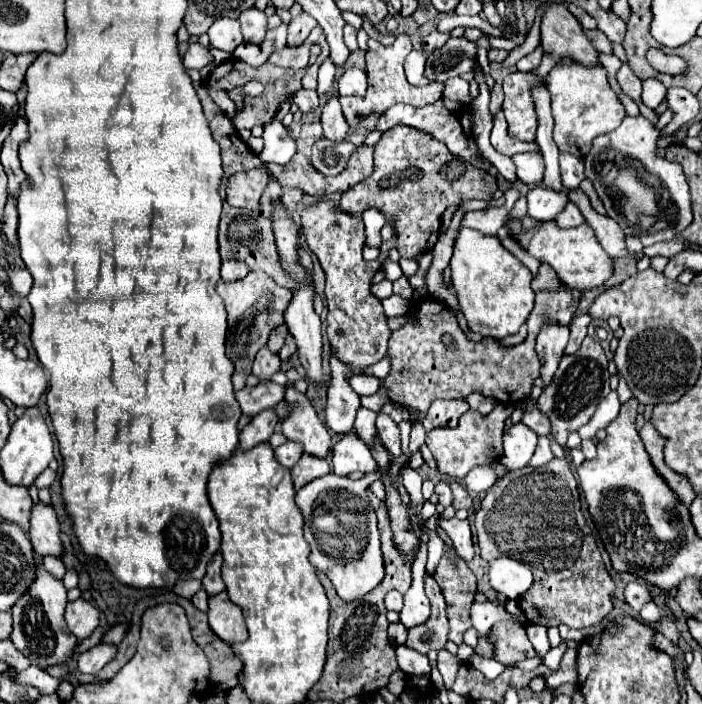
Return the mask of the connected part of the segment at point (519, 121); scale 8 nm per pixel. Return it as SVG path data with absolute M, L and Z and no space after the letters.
M514 71L506 75L502 81L508 133L514 139L520 139L520 141L536 139L538 117L536 117L534 99L532 99L532 89L536 85L546 85L544 77L522 73L522 71Z

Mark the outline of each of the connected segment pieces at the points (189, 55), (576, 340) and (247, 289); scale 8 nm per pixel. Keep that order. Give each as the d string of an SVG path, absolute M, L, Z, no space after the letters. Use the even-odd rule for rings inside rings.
M190 43L190 47L188 47L186 55L182 57L182 61L184 61L184 67L186 67L186 69L196 69L196 71L200 71L204 65L208 65L208 63L214 61L214 59L212 59L212 55L208 53L206 47L202 47L200 43Z
M588 313L578 315L578 317L572 321L572 325L570 325L570 341L568 341L568 345L566 345L566 355L574 355L574 353L580 349L584 337L586 337L586 329L588 329L590 321L592 321L592 319L590 319Z
M250 271L244 279L224 283L220 281L216 287L218 295L226 303L228 311L228 337L226 337L226 351L230 359L234 361L234 391L240 391L246 385L246 377L252 373L252 361L256 353L268 343L268 337L274 327L284 323L284 311L288 303L292 301L292 291L286 287L280 287L270 275L264 271Z

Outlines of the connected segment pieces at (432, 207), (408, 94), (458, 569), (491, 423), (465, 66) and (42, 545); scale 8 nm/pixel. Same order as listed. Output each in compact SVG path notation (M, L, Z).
M396 125L382 133L378 145L374 147L374 173L362 183L350 187L342 193L338 207L348 215L362 215L366 209L374 207L384 217L386 223L394 225L398 233L398 245L402 257L416 257L418 253L430 251L438 241L440 217L450 205L458 205L470 199L492 199L498 185L496 179L472 163L452 155L444 143L416 131L414 127Z
M398 35L396 41L390 47L384 47L382 43L378 43L374 39L368 39L368 51L366 51L368 89L366 89L366 97L358 97L358 105L352 105L352 97L340 97L342 111L344 111L344 117L346 117L348 125L356 125L368 113L384 113L386 109L390 109L396 103L408 103L408 105L414 105L414 107L424 107L424 105L432 105L438 99L442 99L444 83L430 83L426 87L412 87L406 81L404 59L410 51L412 51L412 43L410 43L408 35Z
M446 555L438 565L436 577L442 595L446 597L448 603L448 623L450 623L448 639L454 641L456 645L462 645L464 633L472 627L470 605L476 595L476 577L462 559L458 559L458 565L452 565L446 559Z
M498 403L492 413L482 415L474 409L468 409L456 427L434 427L426 433L426 445L430 447L438 471L452 477L462 479L470 469L478 465L488 465L494 459L502 457L502 435L504 435L504 421L512 415L514 405L512 403Z
M450 37L444 47L428 55L424 75L430 81L446 81L448 77L458 77L466 71L476 71L476 63L472 59L474 55L476 43L464 37Z
M36 501L30 511L30 539L38 551L38 555L62 555L60 541L60 523L50 503Z

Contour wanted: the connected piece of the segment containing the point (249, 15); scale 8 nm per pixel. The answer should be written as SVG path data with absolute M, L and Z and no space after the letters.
M252 7L240 13L238 17L240 25L242 25L242 33L244 33L244 41L246 43L262 43L266 29L268 29L268 19L264 11Z

